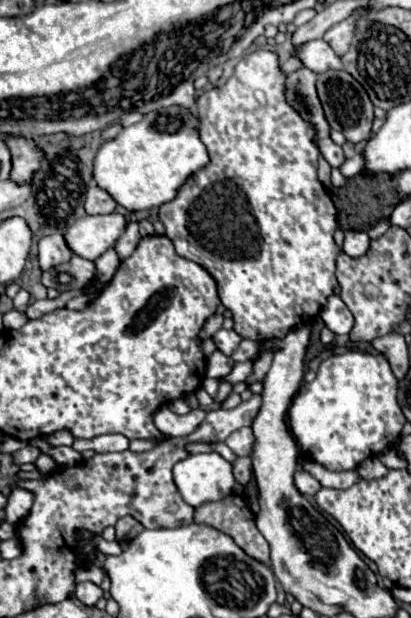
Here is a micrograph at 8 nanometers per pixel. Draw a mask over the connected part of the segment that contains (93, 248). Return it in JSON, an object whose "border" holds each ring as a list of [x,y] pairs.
{"border":[[[118,211],[108,215],[86,215],[64,233],[64,239],[76,255],[94,261],[116,245],[126,225],[128,219]]]}

